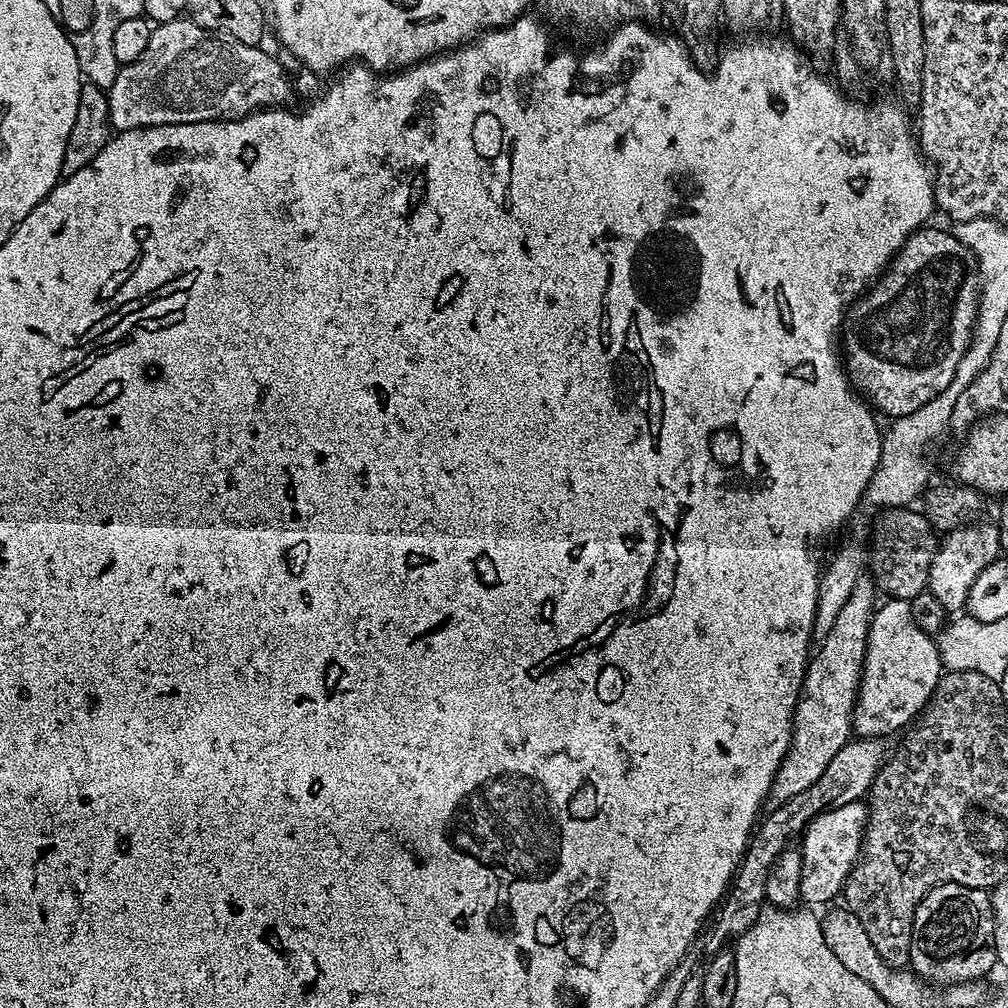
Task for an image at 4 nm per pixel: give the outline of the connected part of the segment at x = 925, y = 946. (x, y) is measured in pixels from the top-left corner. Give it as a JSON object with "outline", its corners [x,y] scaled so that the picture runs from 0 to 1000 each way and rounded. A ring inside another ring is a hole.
{"outline":[[[933,877],[927,883],[923,883],[919,891],[915,891],[915,895],[911,895],[911,903],[905,916],[901,956],[909,968],[926,978],[971,973],[983,960],[989,959],[988,940],[984,938],[987,922],[984,891],[977,882],[953,877]]]}

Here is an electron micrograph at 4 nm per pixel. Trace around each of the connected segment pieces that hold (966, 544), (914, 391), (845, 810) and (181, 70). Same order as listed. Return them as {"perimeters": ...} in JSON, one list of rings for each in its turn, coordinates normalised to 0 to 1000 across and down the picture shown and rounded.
{"perimeters":[[[[961,518],[955,524],[947,524],[944,528],[936,529],[937,537],[933,545],[926,547],[923,553],[920,586],[935,597],[938,605],[955,604],[960,597],[962,581],[966,581],[966,573],[978,565],[993,551],[990,528],[980,520]]],[[[918,224],[902,233],[900,240],[897,241],[897,245],[885,255],[885,261],[881,263],[879,269],[872,275],[871,281],[868,284],[862,285],[856,291],[852,301],[840,311],[835,322],[835,365],[846,386],[870,410],[878,409],[881,415],[901,412],[907,409],[909,405],[923,399],[924,396],[927,396],[929,392],[938,387],[949,376],[950,353],[949,350],[944,350],[944,316],[948,313],[948,297],[951,296],[952,285],[956,282],[956,253],[958,254],[956,242],[950,240],[948,234],[943,229],[936,230],[933,226]]],[[[848,794],[842,798],[836,798],[835,800],[817,806],[803,815],[792,837],[792,844],[795,851],[793,892],[797,896],[802,896],[799,898],[810,899],[806,897],[819,897],[818,899],[821,899],[826,896],[824,893],[828,889],[830,892],[836,886],[839,871],[843,867],[845,860],[849,858],[849,852],[853,849],[853,836],[857,834],[857,821],[859,818],[861,818],[861,800],[860,797],[854,796],[853,794]]],[[[188,18],[170,20],[164,24],[155,24],[149,34],[149,42],[145,44],[145,50],[133,62],[122,64],[113,77],[113,81],[106,87],[107,104],[109,105],[109,121],[115,131],[124,131],[134,127],[152,127],[153,125],[169,125],[170,123],[195,123],[196,121],[208,121],[209,119],[236,119],[239,115],[245,115],[247,111],[255,111],[263,107],[272,107],[285,104],[286,94],[290,91],[290,83],[286,80],[286,75],[282,72],[282,67],[266,52],[261,52],[261,47],[253,44],[241,44],[236,42],[236,38],[228,38],[228,34],[220,34],[212,30],[204,30],[196,26]]]]}

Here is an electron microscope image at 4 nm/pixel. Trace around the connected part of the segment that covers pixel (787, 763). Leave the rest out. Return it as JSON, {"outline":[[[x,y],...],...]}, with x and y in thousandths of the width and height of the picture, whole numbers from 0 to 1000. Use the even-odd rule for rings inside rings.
{"outline":[[[852,574],[842,595],[820,620],[821,628],[818,629],[813,644],[811,647],[809,644],[808,650],[803,654],[802,664],[798,667],[796,682],[793,684],[792,693],[788,698],[786,735],[782,737],[782,746],[778,749],[778,755],[775,756],[774,763],[770,765],[770,771],[766,777],[764,794],[767,799],[780,797],[784,792],[788,792],[788,788],[794,788],[796,784],[800,784],[800,780],[810,776],[815,770],[815,764],[819,764],[819,760],[827,752],[827,748],[831,748],[831,744],[835,744],[835,740],[839,740],[846,729],[845,705],[849,699],[849,686],[853,683],[853,667],[857,663],[857,650],[861,640],[861,626],[865,620],[865,608],[871,602],[869,591],[871,592],[870,580],[864,574]]]}

